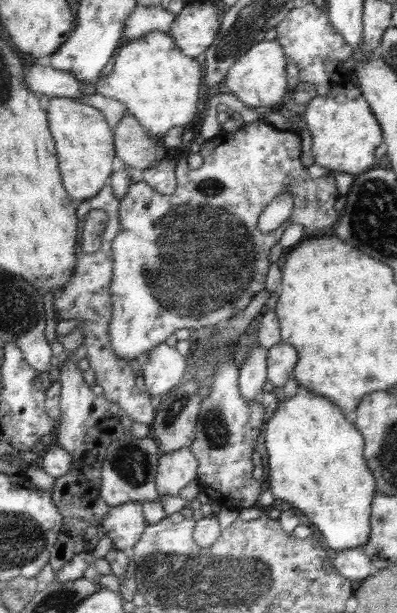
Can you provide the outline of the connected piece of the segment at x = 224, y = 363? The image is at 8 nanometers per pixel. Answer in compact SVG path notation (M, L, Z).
M222 351L217 360L210 394L201 401L201 411L195 423L195 439L190 446L199 460L196 481L202 491L220 507L240 511L245 507L259 506L261 481L253 478L251 455L266 418L260 399L243 399L238 387L238 367L230 355L224 353Z

